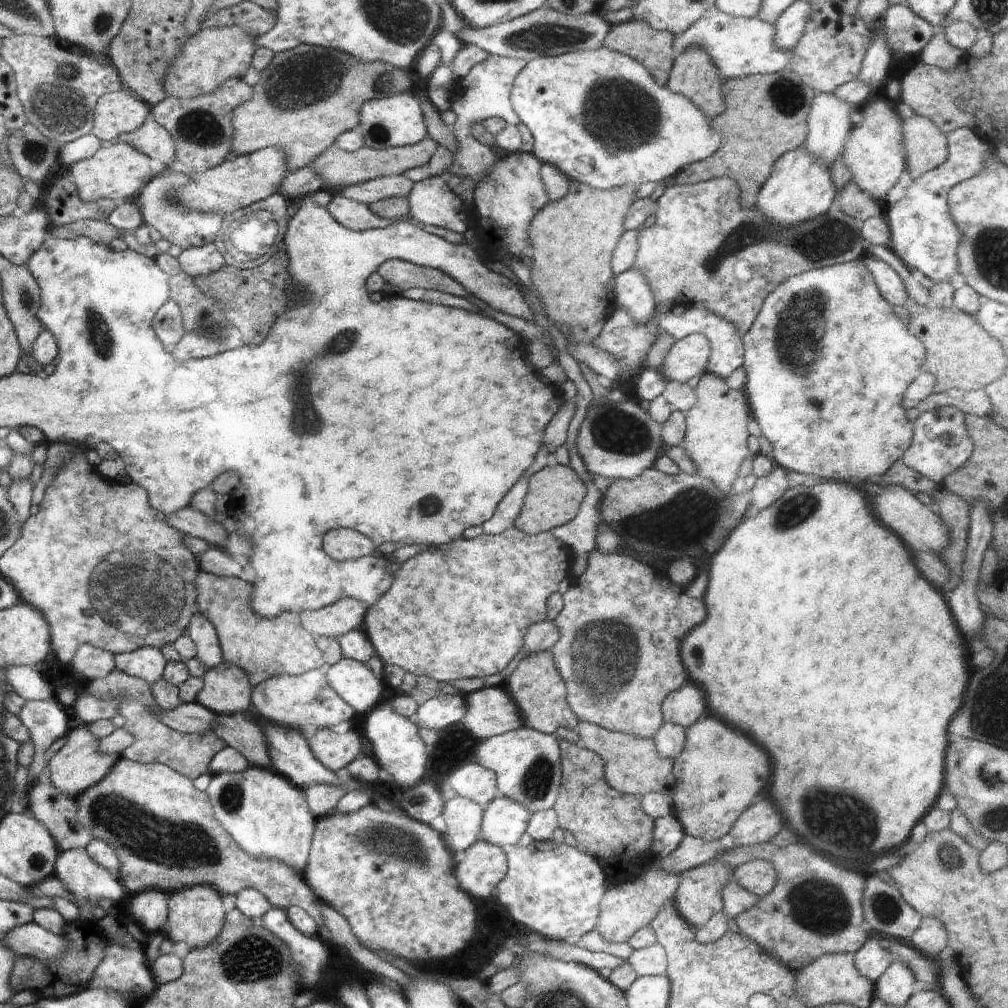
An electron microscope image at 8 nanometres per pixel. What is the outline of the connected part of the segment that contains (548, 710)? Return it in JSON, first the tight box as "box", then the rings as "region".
{"box":[508,650,580,735],"region":[[[542,650],[542,652],[526,656],[508,678],[508,688],[512,698],[516,700],[524,726],[548,735],[554,734],[559,728],[575,730],[580,722],[566,704],[566,684],[556,668],[552,652]]]}

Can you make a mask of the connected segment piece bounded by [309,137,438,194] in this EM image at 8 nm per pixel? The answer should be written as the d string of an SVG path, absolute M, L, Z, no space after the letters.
M425 137L416 144L382 148L382 150L363 147L356 151L344 151L330 146L309 167L324 180L323 188L331 194L336 194L340 188L346 188L346 186L354 186L360 182L387 175L402 175L406 170L428 166L436 148L438 148L436 142L429 137Z

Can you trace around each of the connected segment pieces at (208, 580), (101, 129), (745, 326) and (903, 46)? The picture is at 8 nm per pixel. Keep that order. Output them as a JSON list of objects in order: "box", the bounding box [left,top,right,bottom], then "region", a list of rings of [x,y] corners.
[{"box":[194,569,325,688],"region":[[[200,569],[194,578],[195,613],[202,614],[216,630],[224,664],[238,666],[252,688],[278,674],[295,676],[325,666],[315,638],[302,628],[298,614],[282,612],[278,618],[258,618],[254,624],[254,612],[250,610],[252,586],[246,578],[250,578],[250,572],[245,577],[235,578]]]},{"box":[91,88,150,142],"region":[[[125,88],[114,93],[104,94],[94,106],[91,134],[96,136],[101,142],[114,140],[120,134],[139,130],[140,126],[143,126],[144,122],[147,122],[150,118],[150,114],[150,106]]]},{"box":[630,178,864,337],"region":[[[712,178],[698,184],[668,186],[657,200],[656,222],[649,228],[638,228],[638,252],[630,270],[642,272],[648,278],[656,305],[674,302],[687,307],[692,302],[704,302],[716,316],[722,316],[738,326],[743,337],[760,313],[764,300],[788,278],[808,270],[853,262],[864,255],[861,221],[840,210],[816,216],[790,228],[778,228],[756,208],[740,206],[740,190],[732,178]]]},{"box":[882,4,938,59],"region":[[[907,4],[889,5],[883,13],[882,26],[897,59],[900,59],[900,54],[906,56],[922,52],[938,34],[934,32],[936,26],[917,16]]]}]

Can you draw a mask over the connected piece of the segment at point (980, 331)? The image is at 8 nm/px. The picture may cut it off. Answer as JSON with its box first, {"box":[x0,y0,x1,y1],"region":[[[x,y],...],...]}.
{"box":[903,298,1007,392],"region":[[[906,298],[903,307],[910,312],[908,330],[926,346],[924,366],[936,374],[936,392],[944,392],[948,388],[960,388],[960,391],[985,388],[1006,371],[1007,360],[1002,346],[972,315],[954,308],[938,308],[931,303],[919,304],[912,298]]]}

